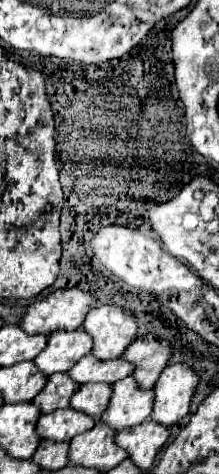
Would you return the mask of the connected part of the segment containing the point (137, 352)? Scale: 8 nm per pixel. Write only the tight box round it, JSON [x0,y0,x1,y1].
[122,333,172,389]

